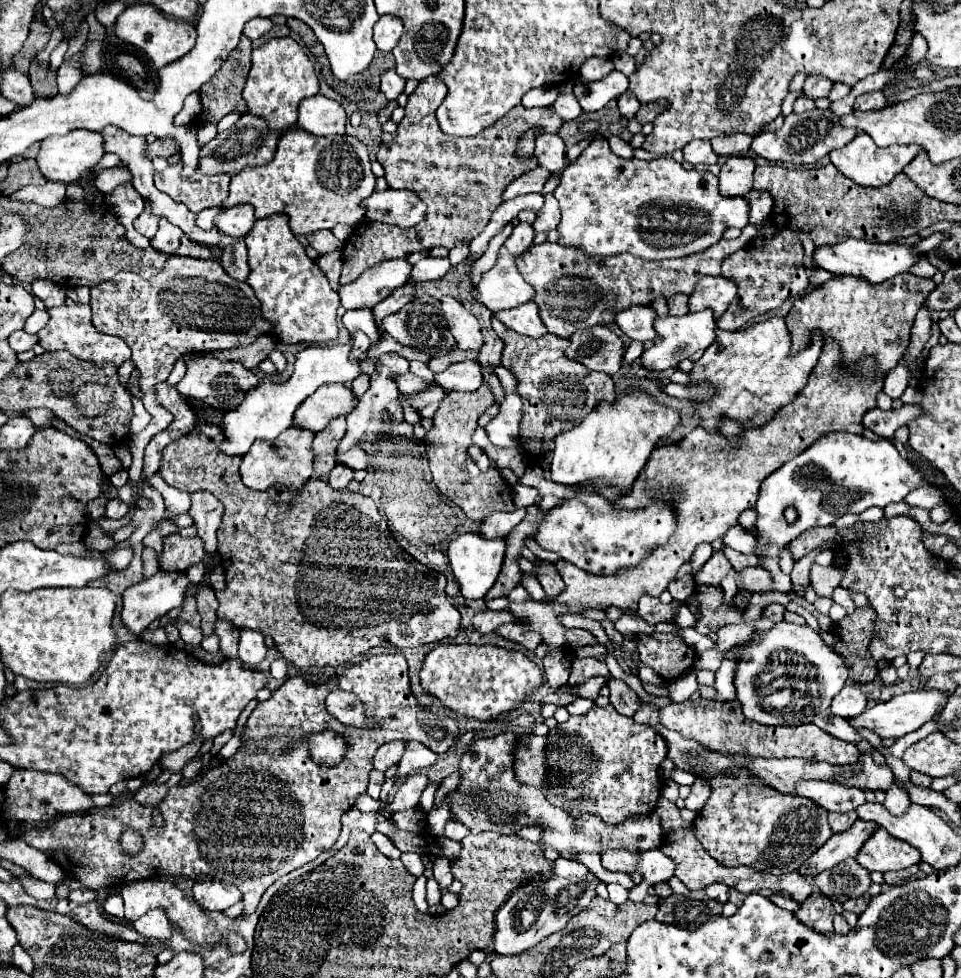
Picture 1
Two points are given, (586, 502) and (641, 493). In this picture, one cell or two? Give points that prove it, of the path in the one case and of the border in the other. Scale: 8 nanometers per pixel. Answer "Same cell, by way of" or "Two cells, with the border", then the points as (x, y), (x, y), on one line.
Two cells, with the border (667, 505), (666, 503), (655, 503), (648, 507), (633, 510), (616, 508), (613, 501), (606, 499), (600, 494), (580, 492), (572, 499), (562, 500)

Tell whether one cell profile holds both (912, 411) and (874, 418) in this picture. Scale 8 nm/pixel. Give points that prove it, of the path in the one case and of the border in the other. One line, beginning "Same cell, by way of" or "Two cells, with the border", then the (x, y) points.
Same cell, by way of (892, 415)

